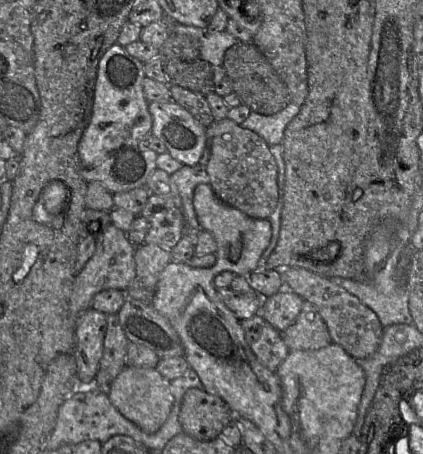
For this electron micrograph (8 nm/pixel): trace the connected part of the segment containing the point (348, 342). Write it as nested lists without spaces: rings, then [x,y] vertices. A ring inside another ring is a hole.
[[[299,267],[280,269],[284,289],[313,304],[325,322],[332,343],[341,346],[355,360],[366,359],[378,349],[384,327],[377,315],[357,297],[335,284],[331,279]]]

